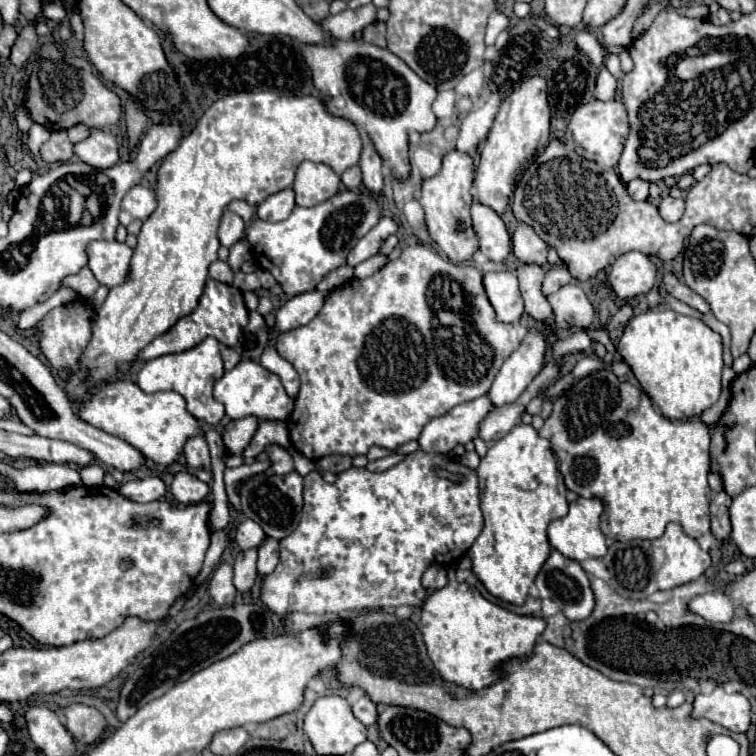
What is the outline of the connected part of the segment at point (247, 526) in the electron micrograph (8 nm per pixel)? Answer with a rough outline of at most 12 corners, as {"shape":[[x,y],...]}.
{"shape":[[241,520],[235,542],[241,550],[257,548],[265,532],[253,520]]}

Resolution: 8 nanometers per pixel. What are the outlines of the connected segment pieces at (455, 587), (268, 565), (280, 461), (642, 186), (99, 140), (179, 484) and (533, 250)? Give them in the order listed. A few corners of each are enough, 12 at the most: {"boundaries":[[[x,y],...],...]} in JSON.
{"boundaries":[[[449,578],[421,608],[445,680],[481,690],[531,656],[543,618]],[[267,536],[259,546],[257,570],[267,576],[279,562],[279,540]],[[271,446],[267,474],[287,474],[293,458],[285,448]],[[631,180],[627,192],[633,200],[647,200],[649,184]],[[91,130],[75,154],[93,168],[111,168],[119,146],[111,132]],[[179,472],[171,494],[181,504],[203,502],[209,486],[191,472]],[[517,222],[513,254],[523,264],[547,264],[547,244]]]}

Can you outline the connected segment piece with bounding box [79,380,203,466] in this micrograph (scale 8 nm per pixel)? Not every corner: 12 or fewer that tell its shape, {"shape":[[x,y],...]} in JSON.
{"shape":[[99,384],[83,422],[173,464],[203,432],[177,392]]}

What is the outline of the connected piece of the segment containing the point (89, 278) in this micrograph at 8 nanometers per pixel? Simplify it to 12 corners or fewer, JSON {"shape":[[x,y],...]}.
{"shape":[[89,268],[69,276],[63,286],[75,288],[81,296],[97,290],[97,278]]}

